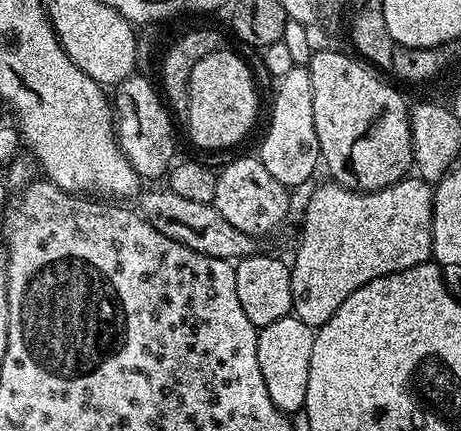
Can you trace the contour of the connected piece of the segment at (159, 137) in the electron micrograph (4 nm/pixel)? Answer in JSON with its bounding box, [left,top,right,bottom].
[113,72,175,179]

